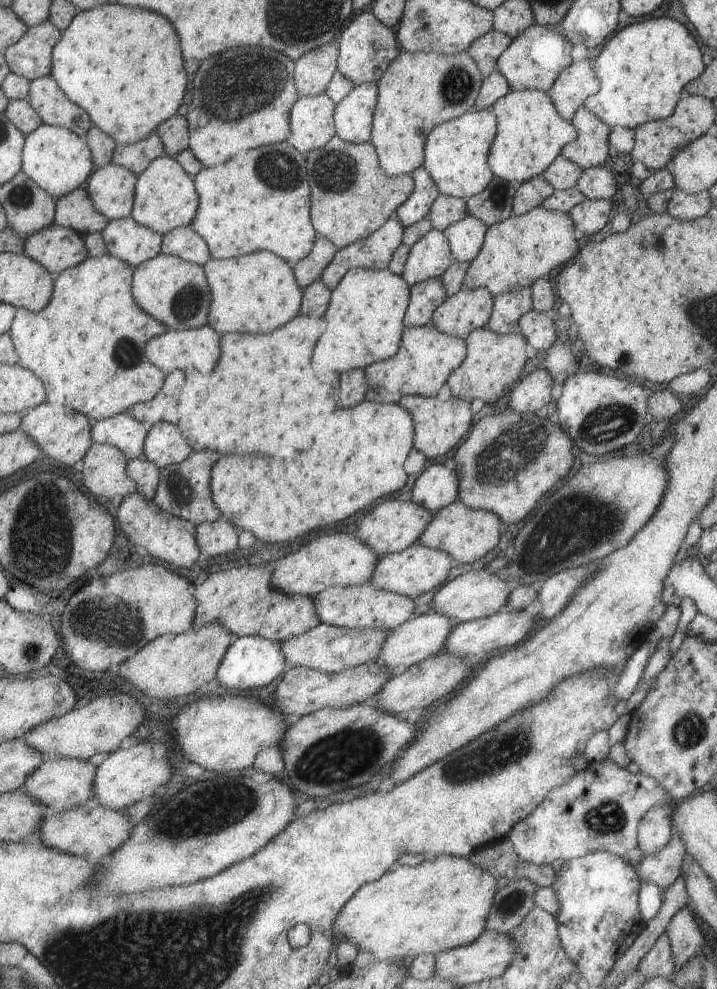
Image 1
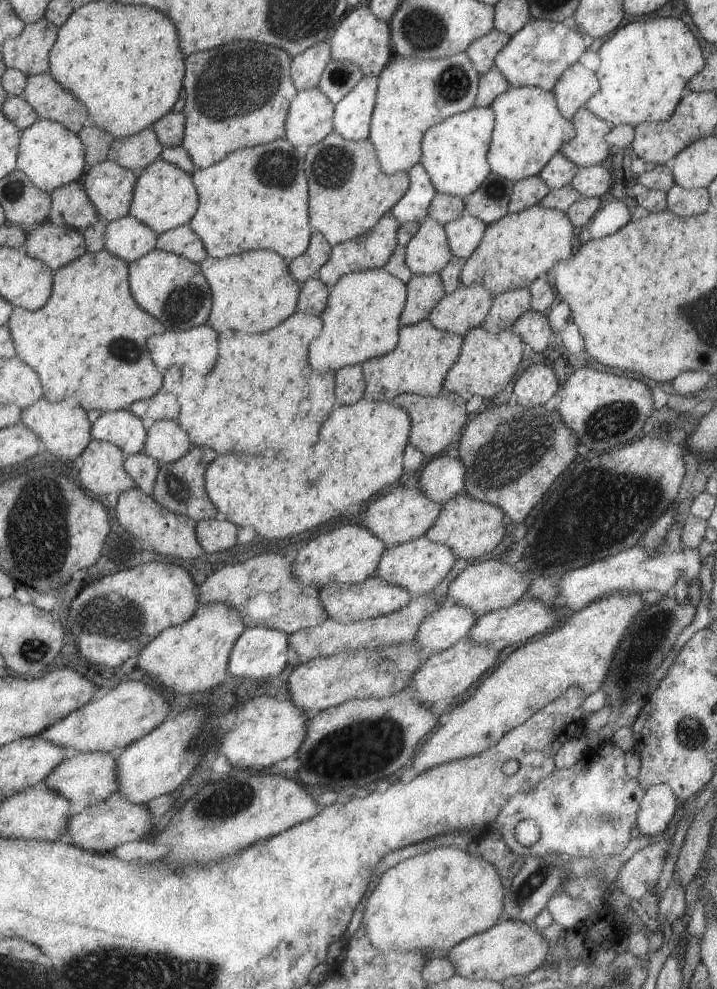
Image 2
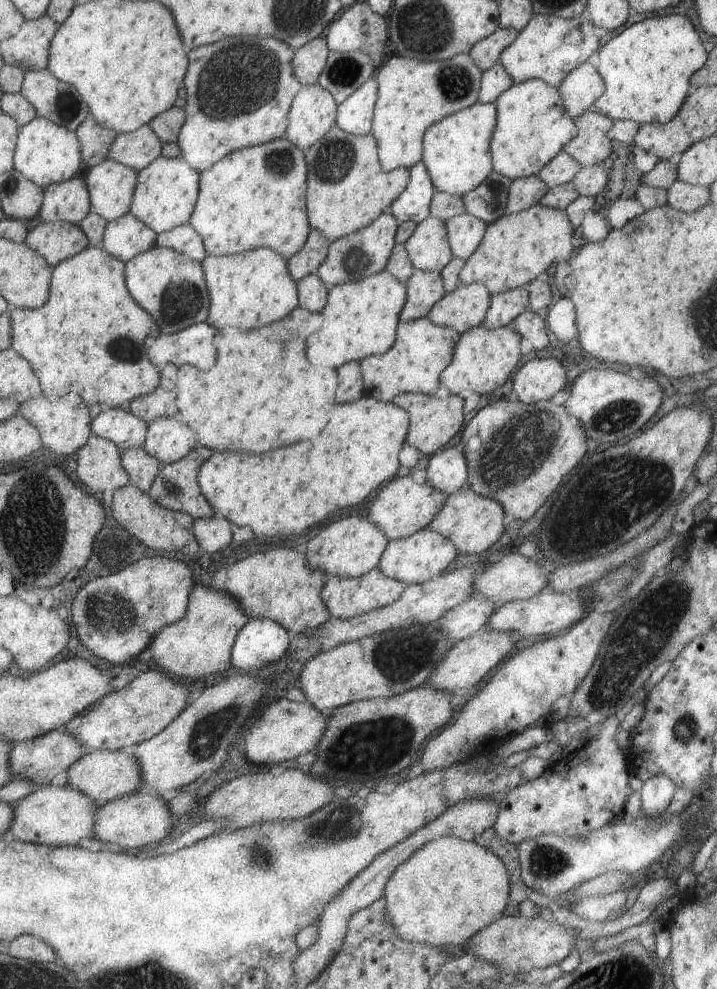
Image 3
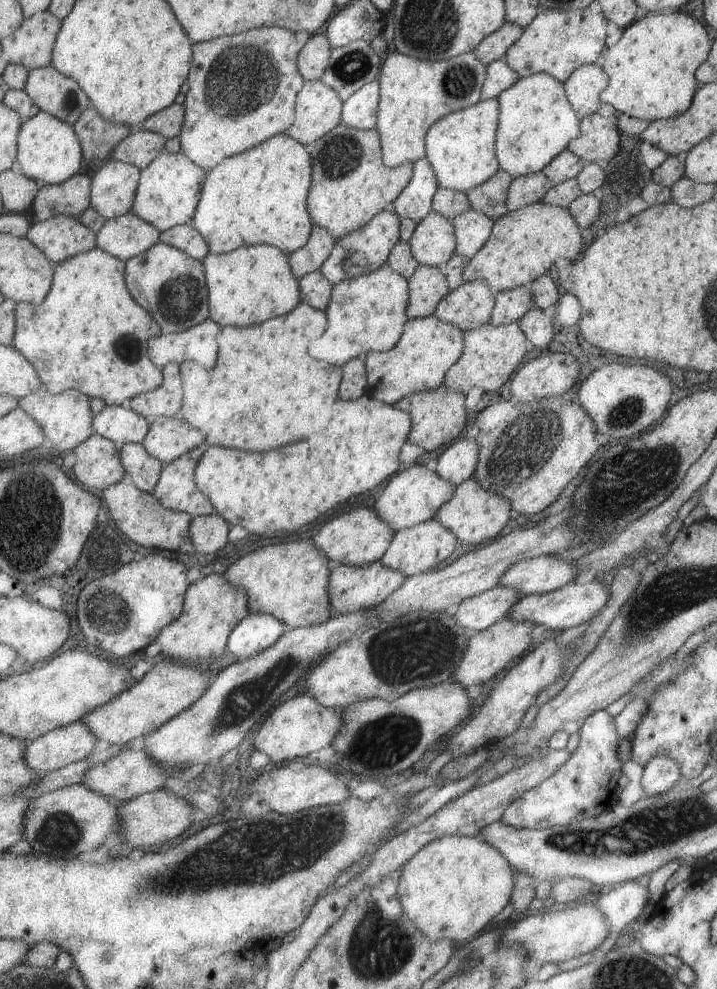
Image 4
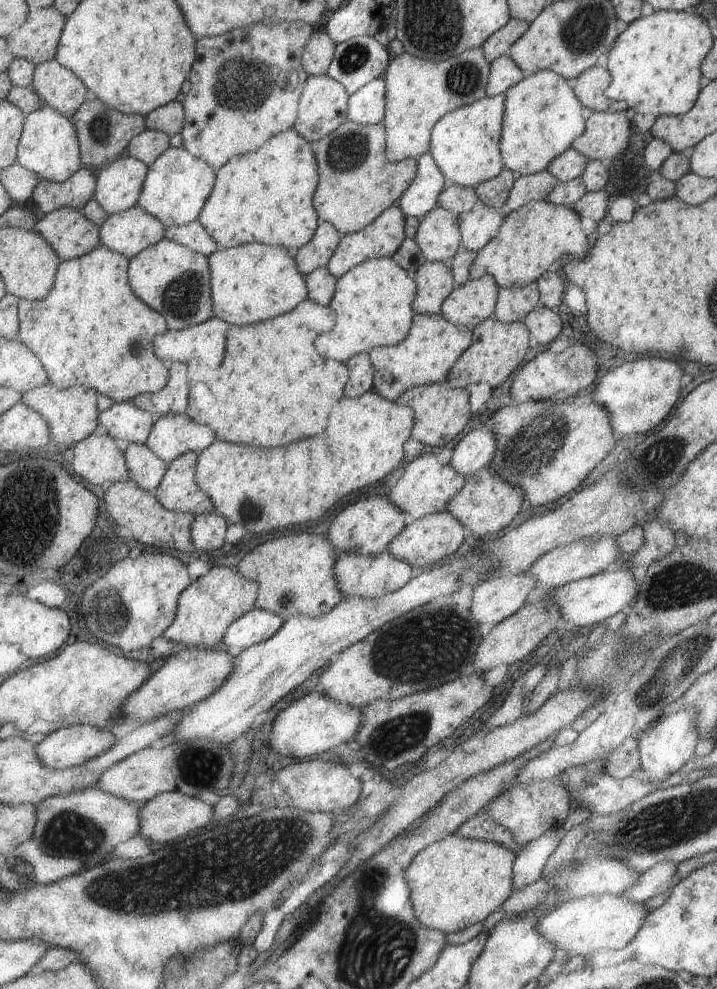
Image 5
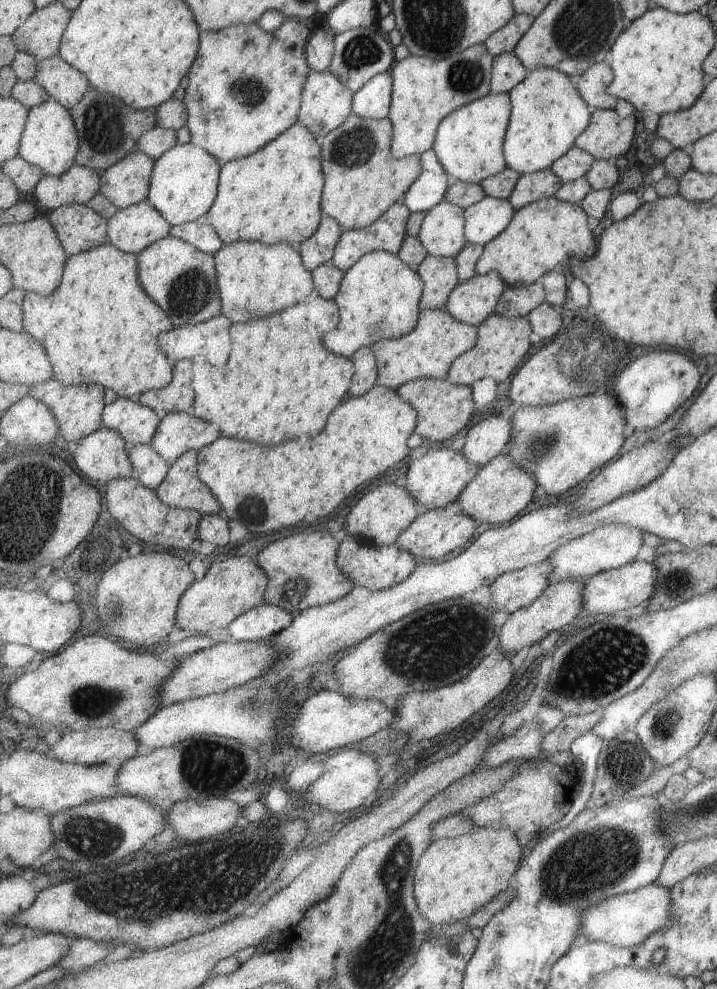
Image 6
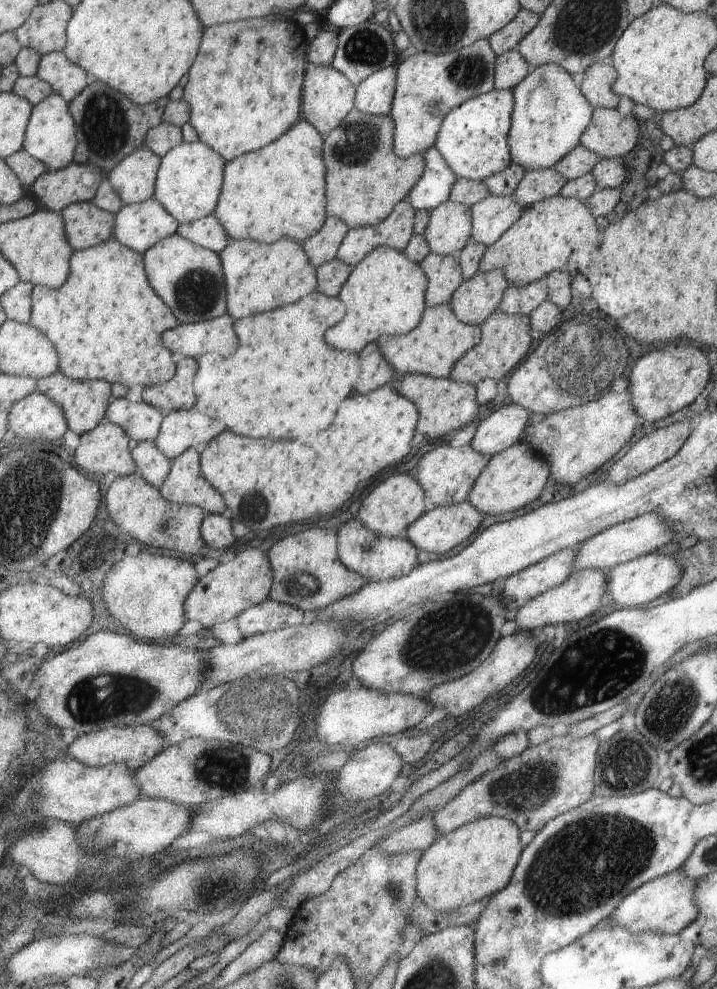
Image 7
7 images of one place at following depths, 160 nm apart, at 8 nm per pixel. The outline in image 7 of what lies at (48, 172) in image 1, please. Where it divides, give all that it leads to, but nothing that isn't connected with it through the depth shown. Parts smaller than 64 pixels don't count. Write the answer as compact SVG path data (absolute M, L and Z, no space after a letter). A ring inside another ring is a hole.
M55 93L32 105L24 132L22 150L42 162L47 170L58 171L73 162L76 145L76 128L68 111L68 102Z

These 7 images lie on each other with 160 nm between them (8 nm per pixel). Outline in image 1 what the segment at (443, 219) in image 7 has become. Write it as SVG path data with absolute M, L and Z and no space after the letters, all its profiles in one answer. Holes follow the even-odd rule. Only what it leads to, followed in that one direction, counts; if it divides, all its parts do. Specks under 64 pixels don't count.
M432 229L410 247L400 276L411 287L421 280L440 278L452 261L445 236L441 231Z

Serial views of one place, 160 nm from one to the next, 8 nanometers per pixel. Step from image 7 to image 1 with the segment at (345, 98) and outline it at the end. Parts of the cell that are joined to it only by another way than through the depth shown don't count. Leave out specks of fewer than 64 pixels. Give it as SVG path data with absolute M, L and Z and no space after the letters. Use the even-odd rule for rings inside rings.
M325 93L300 97L290 109L290 136L286 142L303 156L324 146L336 135L332 118L334 106Z

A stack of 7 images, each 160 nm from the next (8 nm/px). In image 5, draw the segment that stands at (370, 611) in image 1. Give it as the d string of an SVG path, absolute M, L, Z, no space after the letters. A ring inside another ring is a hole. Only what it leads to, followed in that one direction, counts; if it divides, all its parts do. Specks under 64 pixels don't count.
M339 551L332 570L336 588L341 594L341 600L345 597L379 598L405 586L415 573L416 570L411 568L407 562L396 559L387 551L378 555L356 555L352 552Z

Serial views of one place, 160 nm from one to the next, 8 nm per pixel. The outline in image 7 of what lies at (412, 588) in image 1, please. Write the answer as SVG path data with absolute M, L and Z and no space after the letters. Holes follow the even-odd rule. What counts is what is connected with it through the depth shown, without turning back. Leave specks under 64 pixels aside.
M466 500L449 506L431 506L417 520L410 523L404 530L403 537L411 542L420 553L437 552L437 554L443 554L469 538L477 530L482 515Z

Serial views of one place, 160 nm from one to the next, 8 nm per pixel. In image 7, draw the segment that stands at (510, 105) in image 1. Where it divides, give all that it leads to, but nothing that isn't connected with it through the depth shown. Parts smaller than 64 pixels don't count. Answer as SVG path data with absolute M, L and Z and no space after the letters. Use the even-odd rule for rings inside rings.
M547 63L530 68L525 78L522 78L513 88L513 108L510 114L511 122L507 135L507 146L511 163L520 166L524 171L552 167L563 158L574 146L580 144L579 136L585 130L592 117L592 107L581 94L579 87L571 79L571 73L563 70L555 63Z

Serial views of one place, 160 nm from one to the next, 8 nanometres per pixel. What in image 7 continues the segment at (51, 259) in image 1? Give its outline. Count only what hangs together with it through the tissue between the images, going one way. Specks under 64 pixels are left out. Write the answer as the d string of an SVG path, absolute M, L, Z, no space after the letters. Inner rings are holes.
M92 201L68 204L58 213L63 221L66 241L73 251L86 249L112 238L115 215L97 208Z

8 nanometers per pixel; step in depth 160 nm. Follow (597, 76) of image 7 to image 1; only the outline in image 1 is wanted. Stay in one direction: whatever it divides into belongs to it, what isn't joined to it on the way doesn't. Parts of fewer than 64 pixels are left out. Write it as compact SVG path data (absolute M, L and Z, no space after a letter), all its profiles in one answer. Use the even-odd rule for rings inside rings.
M587 59L571 62L562 69L546 93L561 119L571 121L577 108L599 91L599 82Z

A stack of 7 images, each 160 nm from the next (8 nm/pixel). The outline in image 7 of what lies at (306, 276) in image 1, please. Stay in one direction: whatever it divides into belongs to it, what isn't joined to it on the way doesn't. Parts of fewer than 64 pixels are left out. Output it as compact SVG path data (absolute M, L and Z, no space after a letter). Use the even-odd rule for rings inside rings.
M327 215L321 228L301 242L303 252L314 269L336 258L339 243L348 229L340 218Z

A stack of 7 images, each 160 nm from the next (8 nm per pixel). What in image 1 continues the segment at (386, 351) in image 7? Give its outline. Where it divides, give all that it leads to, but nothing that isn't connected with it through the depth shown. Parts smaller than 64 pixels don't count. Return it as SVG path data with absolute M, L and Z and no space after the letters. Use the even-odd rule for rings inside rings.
M431 323L424 326L404 327L400 346L397 353L392 358L383 361L373 362L371 365L363 368L367 391L364 395L364 401L373 403L397 403L397 400L404 395L420 395L423 397L435 397L446 382L449 374L461 365L466 354L466 342L458 337L447 335L436 330Z

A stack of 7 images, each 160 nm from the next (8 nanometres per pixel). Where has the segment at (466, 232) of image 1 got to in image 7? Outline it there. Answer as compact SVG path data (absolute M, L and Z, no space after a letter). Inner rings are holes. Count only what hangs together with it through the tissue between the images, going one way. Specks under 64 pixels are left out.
M489 194L470 206L471 240L485 246L493 244L519 218L522 208L512 195Z

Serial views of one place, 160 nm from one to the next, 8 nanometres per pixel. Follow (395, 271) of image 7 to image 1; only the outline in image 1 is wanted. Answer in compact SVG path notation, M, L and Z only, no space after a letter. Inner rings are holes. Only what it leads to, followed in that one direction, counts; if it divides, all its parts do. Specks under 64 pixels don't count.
M358 267L347 270L337 286L330 291L323 317L325 330L318 337L310 359L315 374L340 374L392 358L400 346L409 288L400 275L392 274L388 269Z

